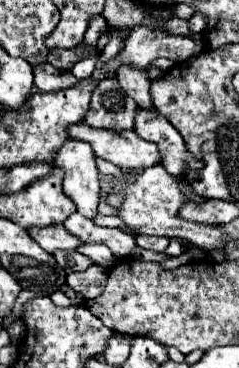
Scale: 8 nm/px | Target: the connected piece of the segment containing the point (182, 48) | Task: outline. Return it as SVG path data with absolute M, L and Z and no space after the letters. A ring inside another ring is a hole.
M143 25L131 31L131 35L125 41L125 47L113 59L103 63L101 71L115 73L121 65L147 69L147 65L151 65L159 57L167 57L179 63L179 61L197 57L201 51L203 51L203 45L191 37L175 37Z

